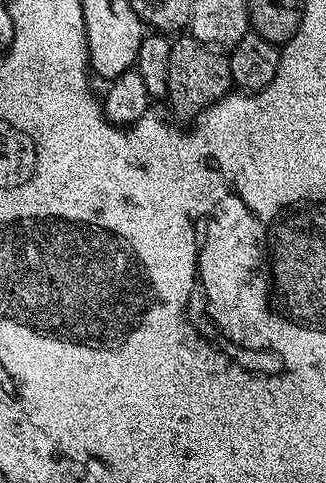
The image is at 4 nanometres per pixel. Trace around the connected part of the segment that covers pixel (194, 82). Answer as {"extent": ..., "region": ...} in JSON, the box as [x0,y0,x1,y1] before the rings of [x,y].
{"extent":[166,39,234,122],"region":[[[175,39],[170,45],[166,96],[170,100],[171,110],[179,116],[179,121],[194,122],[220,98],[231,95],[234,79],[229,55],[223,54],[217,47],[202,44],[199,40],[185,39]]]}

